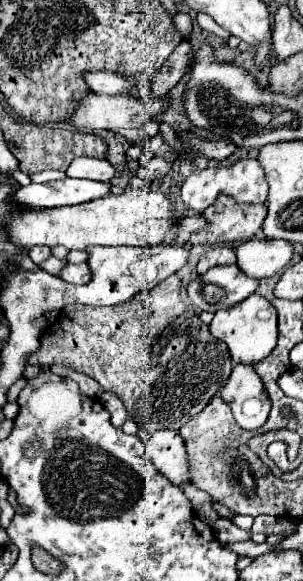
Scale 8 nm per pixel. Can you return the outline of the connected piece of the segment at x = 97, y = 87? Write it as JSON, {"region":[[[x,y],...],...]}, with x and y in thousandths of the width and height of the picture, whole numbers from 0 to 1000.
{"region":[[[350,120],[284,124],[271,134],[304,158],[330,158],[330,162],[383,165],[383,162],[403,162],[409,155],[429,151],[429,141],[383,124],[350,124]]]}

